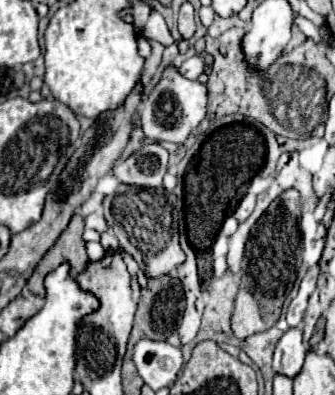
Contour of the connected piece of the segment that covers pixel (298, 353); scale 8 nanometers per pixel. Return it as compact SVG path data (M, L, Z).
M302 326L296 328L288 328L274 352L274 372L280 374L290 374L290 378L294 378L304 364L304 344L302 344Z

